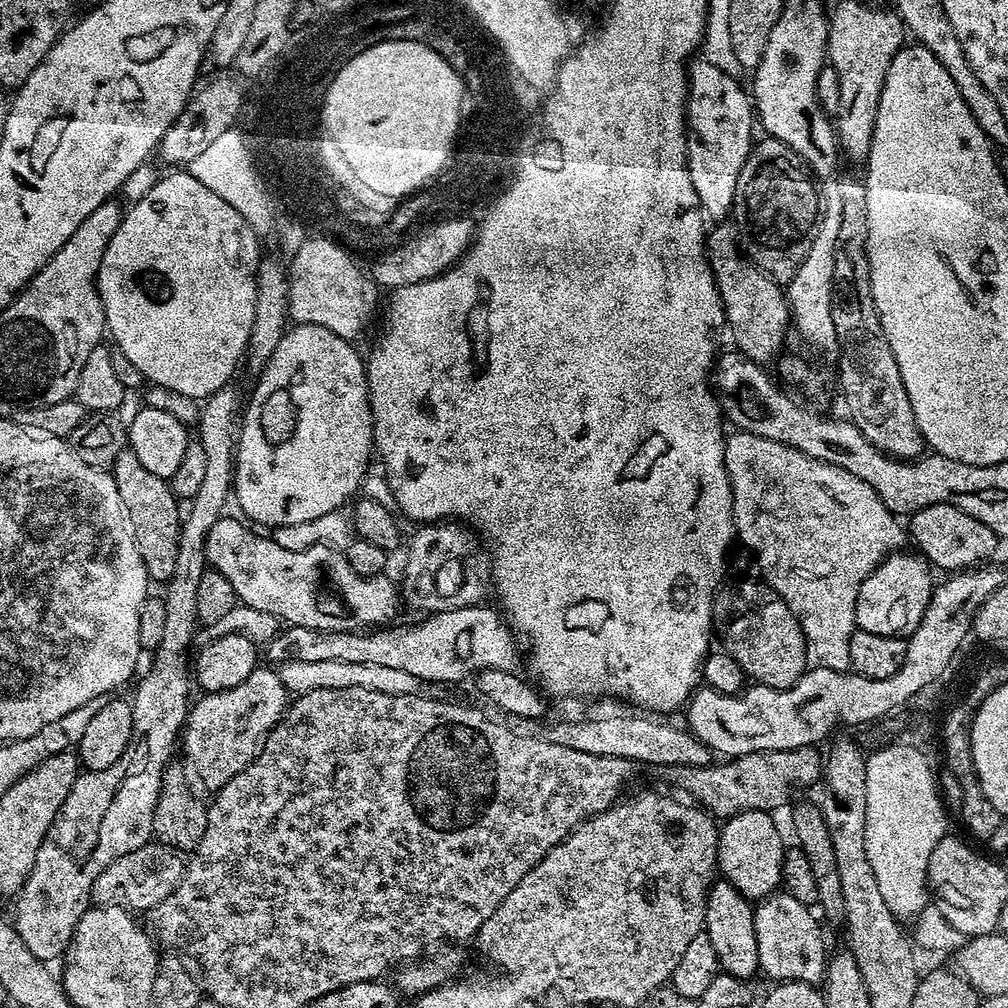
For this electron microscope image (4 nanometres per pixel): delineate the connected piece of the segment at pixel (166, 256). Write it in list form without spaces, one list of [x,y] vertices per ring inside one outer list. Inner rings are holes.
[[[172,170],[168,173],[161,175],[154,188],[141,201],[133,203],[121,215],[118,230],[114,230],[114,234],[106,246],[102,266],[96,275],[96,289],[100,292],[100,301],[104,307],[107,335],[110,340],[112,336],[118,351],[126,354],[126,358],[130,358],[130,362],[134,362],[134,366],[138,366],[145,381],[149,385],[157,384],[163,388],[178,390],[178,394],[186,394],[190,398],[203,401],[214,395],[220,388],[225,387],[231,381],[228,379],[235,374],[236,367],[239,364],[241,367],[242,361],[245,359],[250,330],[254,326],[256,268],[261,262],[262,253],[260,253],[260,244],[256,241],[259,240],[257,232],[249,226],[246,218],[242,218],[242,214],[238,214],[238,210],[234,210],[234,206],[230,206],[230,202],[218,198],[218,194],[214,194],[214,190],[202,186],[202,182],[198,182],[198,178],[191,176],[187,170]]]

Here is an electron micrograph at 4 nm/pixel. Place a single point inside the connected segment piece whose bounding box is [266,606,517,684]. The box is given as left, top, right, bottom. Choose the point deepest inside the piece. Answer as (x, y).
(447, 646)

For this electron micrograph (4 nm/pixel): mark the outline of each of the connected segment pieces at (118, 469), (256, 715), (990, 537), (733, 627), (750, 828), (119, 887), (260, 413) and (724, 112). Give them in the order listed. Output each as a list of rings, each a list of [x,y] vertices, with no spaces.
[[[128,446],[118,454],[110,471],[114,486],[118,486],[118,494],[122,497],[122,506],[126,506],[126,514],[130,514],[138,554],[142,554],[142,562],[149,577],[153,581],[167,582],[174,574],[174,562],[178,559],[182,523],[182,508],[172,493],[171,483],[163,476],[150,474],[150,470],[146,470],[146,466],[138,462],[138,454],[134,454]]]
[[[257,666],[250,675],[238,686],[221,692],[209,692],[201,695],[201,700],[191,705],[188,710],[188,719],[184,721],[182,729],[182,752],[188,759],[187,767],[192,767],[191,775],[201,780],[211,790],[219,790],[234,778],[245,766],[249,764],[256,753],[260,751],[264,737],[280,723],[290,703],[290,692],[284,687],[279,674],[271,667]]]
[[[935,504],[912,513],[906,524],[910,540],[917,544],[919,555],[928,561],[929,565],[948,570],[968,570],[973,566],[983,565],[996,552],[998,537],[990,526],[978,522],[978,518],[970,518],[958,506],[953,504]]]
[[[740,578],[737,581],[737,584],[725,583],[716,593],[714,601],[714,632],[718,640],[724,643],[721,644],[723,651],[732,656],[741,670],[757,684],[771,688],[794,686],[810,664],[810,649],[808,639],[804,636],[804,627],[790,606],[786,606],[783,598],[769,584],[756,578]]]
[[[746,810],[737,816],[727,817],[720,828],[720,845],[716,855],[719,875],[753,902],[773,895],[782,884],[786,843],[772,819],[771,812]]]
[[[149,842],[138,850],[130,850],[130,854],[122,854],[110,866],[98,874],[92,887],[92,900],[97,905],[118,906],[126,908],[133,914],[147,913],[171,894],[184,877],[185,857],[174,849],[159,842]]]
[[[296,324],[285,331],[284,337],[278,342],[274,354],[266,362],[263,372],[255,381],[256,389],[252,397],[247,397],[246,407],[242,412],[242,419],[238,424],[238,447],[234,453],[234,500],[240,503],[240,508],[245,512],[253,525],[269,524],[269,529],[275,530],[282,526],[294,526],[302,522],[314,522],[314,518],[322,518],[322,514],[330,514],[343,509],[348,499],[351,501],[357,495],[360,483],[368,472],[368,459],[374,456],[374,441],[372,438],[372,407],[368,401],[368,374],[366,360],[363,355],[352,349],[349,341],[338,338],[326,326],[321,324]]]
[[[696,58],[688,66],[688,104],[684,107],[684,122],[688,138],[688,173],[694,182],[694,194],[698,194],[700,210],[712,222],[729,219],[734,202],[734,190],[738,186],[738,174],[746,166],[746,158],[754,143],[754,105],[741,81],[723,73],[703,58]]]

